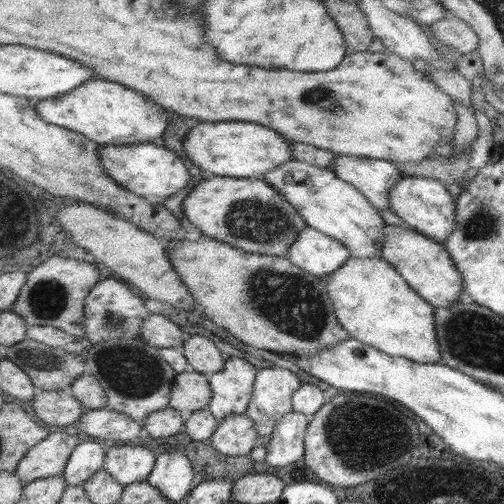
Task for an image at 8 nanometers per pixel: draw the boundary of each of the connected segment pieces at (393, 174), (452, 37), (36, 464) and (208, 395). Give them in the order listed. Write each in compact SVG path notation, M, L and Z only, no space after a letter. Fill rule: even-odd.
M337 155L332 170L360 190L375 208L390 208L391 189L407 174L387 159Z
M459 17L443 19L434 22L430 28L435 32L435 37L445 45L462 52L473 52L478 50L481 45L479 35L471 25Z
M55 432L44 441L33 446L16 470L23 485L38 481L39 478L63 476L75 447L80 443L77 436L67 432Z
M201 372L178 374L172 386L170 406L186 414L208 408L214 397L210 379Z

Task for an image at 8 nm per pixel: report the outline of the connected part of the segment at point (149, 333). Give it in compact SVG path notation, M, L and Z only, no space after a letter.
M153 313L142 326L143 339L159 348L182 348L185 338L183 330L167 316Z

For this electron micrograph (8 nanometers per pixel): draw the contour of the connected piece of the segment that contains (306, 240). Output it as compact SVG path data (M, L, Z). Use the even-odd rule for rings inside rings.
M309 225L299 233L287 255L291 262L321 278L334 273L352 256L339 239Z

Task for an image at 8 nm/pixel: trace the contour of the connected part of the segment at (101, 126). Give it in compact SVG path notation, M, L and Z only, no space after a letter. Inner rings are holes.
M99 78L59 96L40 99L36 109L46 122L85 134L101 145L132 145L159 138L167 130L167 110L145 96L123 84Z

